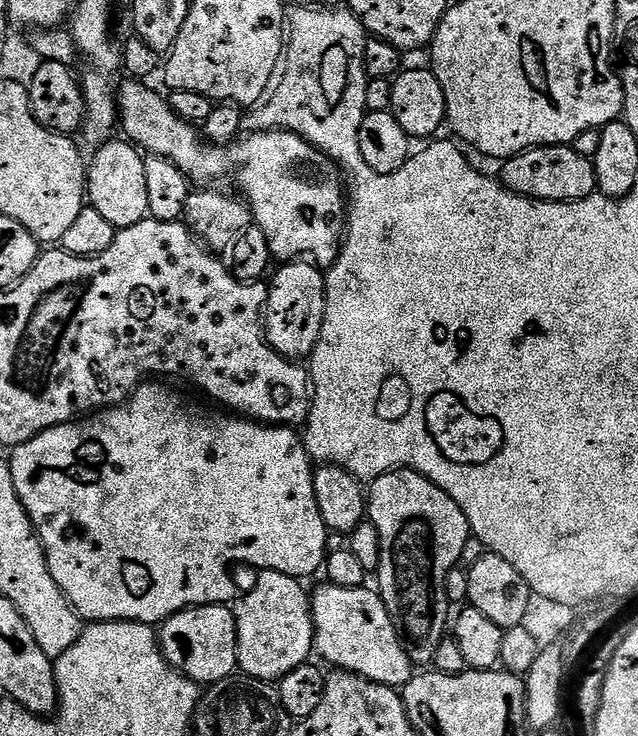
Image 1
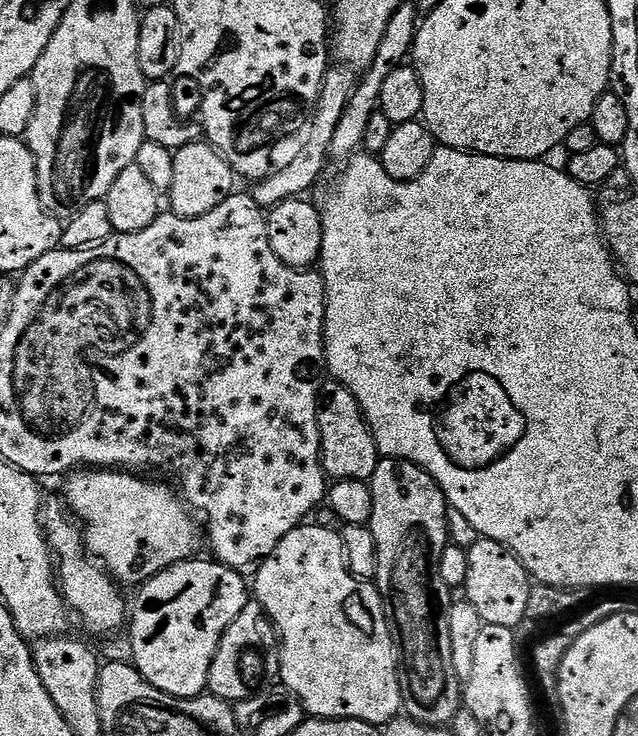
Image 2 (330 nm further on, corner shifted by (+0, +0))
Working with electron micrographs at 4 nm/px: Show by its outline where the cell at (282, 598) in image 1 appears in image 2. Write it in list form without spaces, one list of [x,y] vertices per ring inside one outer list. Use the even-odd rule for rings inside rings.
[[[249,602],[226,630],[210,666],[207,691],[220,700],[249,700],[269,687],[280,674],[278,633],[261,604]]]

